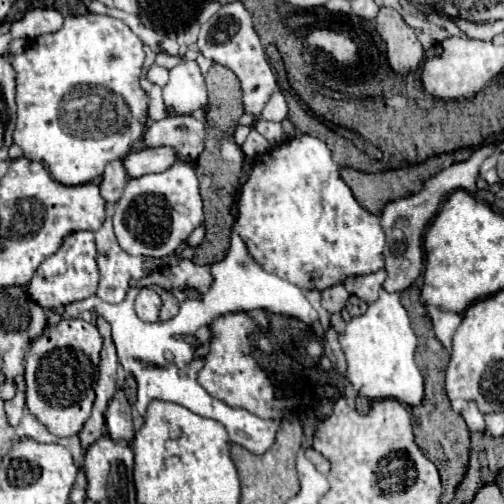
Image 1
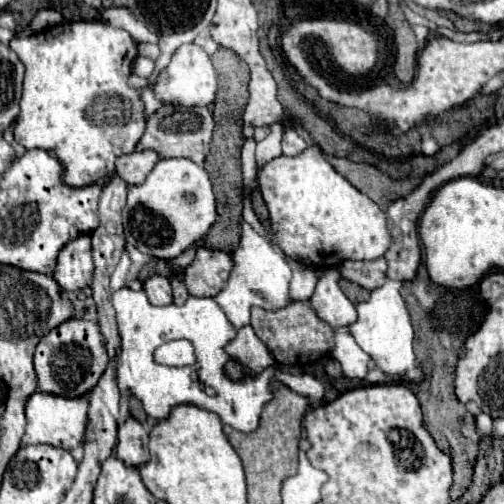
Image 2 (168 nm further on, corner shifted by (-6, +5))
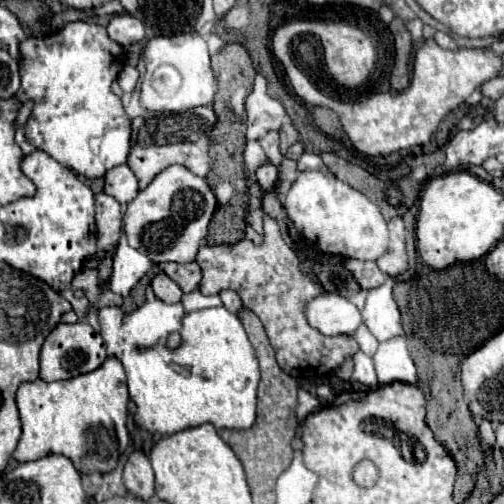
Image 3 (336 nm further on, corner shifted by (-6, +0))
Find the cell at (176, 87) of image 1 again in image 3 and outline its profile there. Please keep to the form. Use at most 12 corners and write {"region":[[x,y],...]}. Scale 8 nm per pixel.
{"region":[[198,32],[142,48],[140,104],[184,112],[214,102]]}

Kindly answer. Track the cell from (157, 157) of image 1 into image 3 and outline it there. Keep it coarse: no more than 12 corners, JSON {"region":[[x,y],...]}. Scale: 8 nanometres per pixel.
{"region":[[126,164],[104,176],[104,192],[126,206],[138,180]]}

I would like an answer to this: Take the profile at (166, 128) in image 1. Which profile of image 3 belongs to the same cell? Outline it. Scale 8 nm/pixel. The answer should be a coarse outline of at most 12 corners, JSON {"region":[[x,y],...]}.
{"region":[[212,106],[134,118],[128,166],[140,190],[164,168],[210,170]]}

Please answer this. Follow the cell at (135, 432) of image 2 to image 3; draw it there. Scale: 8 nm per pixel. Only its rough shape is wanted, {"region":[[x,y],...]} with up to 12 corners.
{"region":[[144,452],[124,466],[128,494],[150,502],[154,470]]}

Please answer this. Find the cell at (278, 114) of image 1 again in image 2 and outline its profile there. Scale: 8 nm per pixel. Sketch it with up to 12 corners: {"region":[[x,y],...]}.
{"region":[[270,123],[268,137],[256,147],[258,165],[282,155],[282,123]]}

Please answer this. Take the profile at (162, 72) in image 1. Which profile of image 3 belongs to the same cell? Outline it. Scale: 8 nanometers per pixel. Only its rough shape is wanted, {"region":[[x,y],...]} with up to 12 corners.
{"region":[[124,66],[118,74],[122,92],[132,92],[138,82],[138,70]]}

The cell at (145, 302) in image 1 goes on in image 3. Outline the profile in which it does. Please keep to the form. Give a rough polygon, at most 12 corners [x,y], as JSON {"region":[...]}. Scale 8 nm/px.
{"region":[[166,274],[152,280],[160,300],[168,304],[180,302],[180,286]]}

